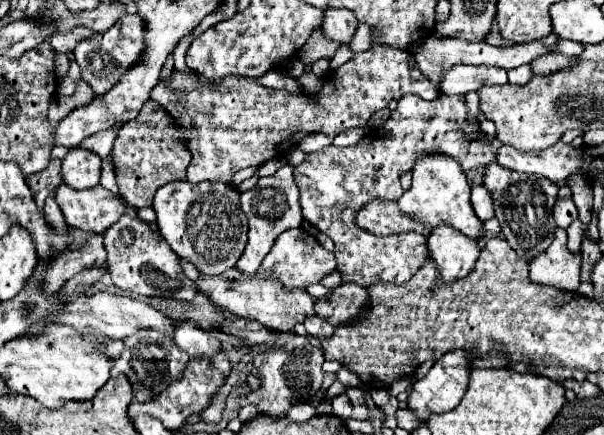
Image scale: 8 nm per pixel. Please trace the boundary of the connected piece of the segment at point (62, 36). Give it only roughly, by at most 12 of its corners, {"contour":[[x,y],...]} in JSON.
{"contour":[[75,27],[57,33],[49,45],[59,53],[73,53],[79,41],[93,37],[91,29]]}

